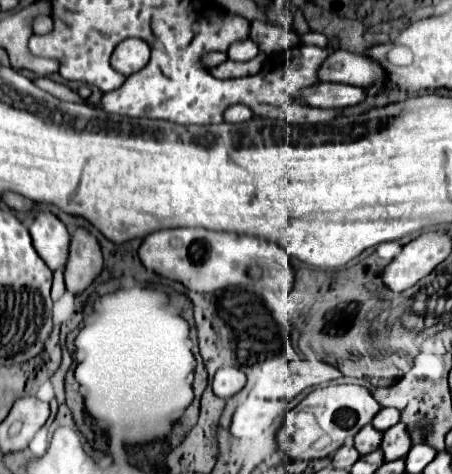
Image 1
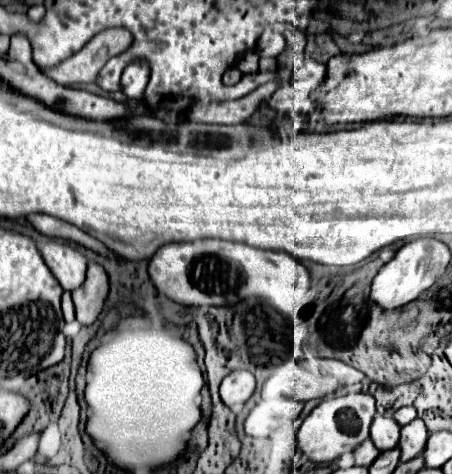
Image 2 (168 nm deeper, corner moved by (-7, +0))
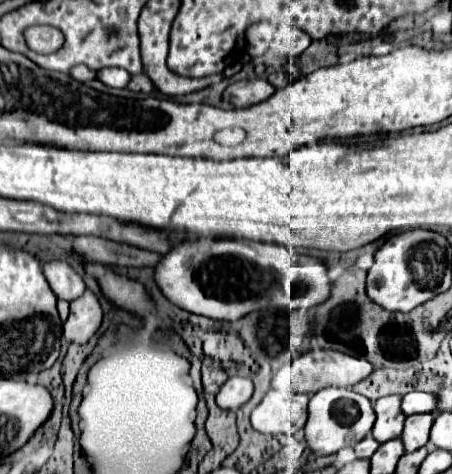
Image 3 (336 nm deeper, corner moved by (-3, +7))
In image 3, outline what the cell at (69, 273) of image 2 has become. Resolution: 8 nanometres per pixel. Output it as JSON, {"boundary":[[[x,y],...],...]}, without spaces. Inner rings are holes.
{"boundary":[[[68,261],[46,263],[44,265],[44,277],[46,277],[50,289],[54,291],[54,295],[58,299],[68,301],[68,303],[82,297],[82,293],[86,289],[82,277],[70,267]]]}

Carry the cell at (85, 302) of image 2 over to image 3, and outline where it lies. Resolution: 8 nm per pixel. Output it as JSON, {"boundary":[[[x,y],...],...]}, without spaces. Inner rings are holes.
{"boundary":[[[86,289],[84,297],[70,303],[70,317],[64,323],[64,335],[70,343],[84,345],[92,339],[102,323],[102,309],[92,291]]]}

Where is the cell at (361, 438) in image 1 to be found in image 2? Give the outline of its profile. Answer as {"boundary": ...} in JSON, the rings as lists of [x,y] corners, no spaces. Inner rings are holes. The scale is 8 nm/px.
{"boundary":[[[376,416],[370,428],[370,438],[378,450],[392,450],[400,440],[400,426],[392,418]]]}

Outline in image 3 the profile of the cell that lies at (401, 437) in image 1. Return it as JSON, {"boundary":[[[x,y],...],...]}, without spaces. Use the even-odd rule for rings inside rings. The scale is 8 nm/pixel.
{"boundary":[[[430,413],[406,417],[404,433],[402,433],[402,441],[404,441],[406,451],[416,451],[428,443],[432,423],[434,423],[434,415],[430,415]]]}

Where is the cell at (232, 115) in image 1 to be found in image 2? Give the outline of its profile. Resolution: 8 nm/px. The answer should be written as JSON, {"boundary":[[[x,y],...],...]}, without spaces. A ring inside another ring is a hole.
{"boundary":[[[268,82],[250,92],[240,100],[230,100],[224,104],[200,104],[188,112],[190,120],[208,122],[208,124],[240,124],[246,122],[262,102],[266,102],[278,88],[278,82]]]}

